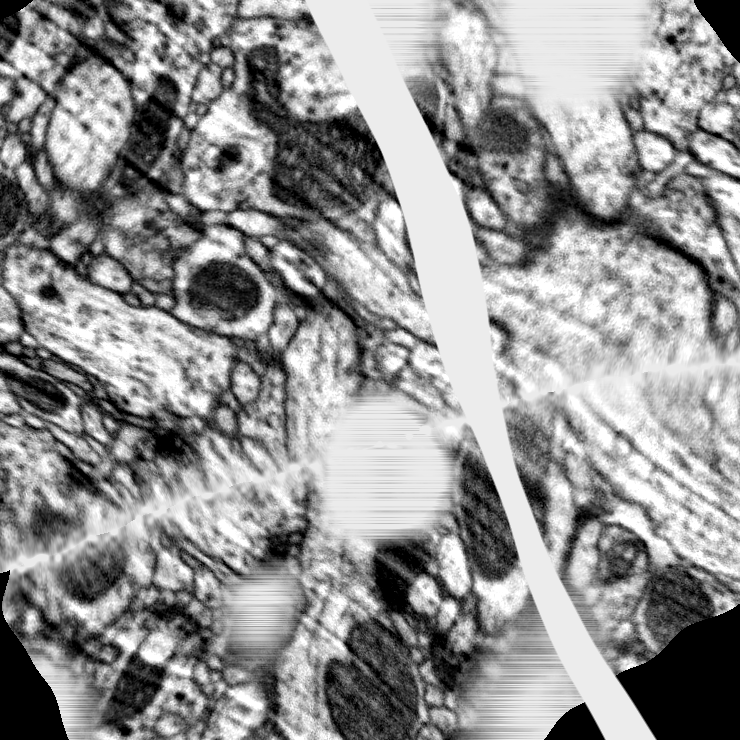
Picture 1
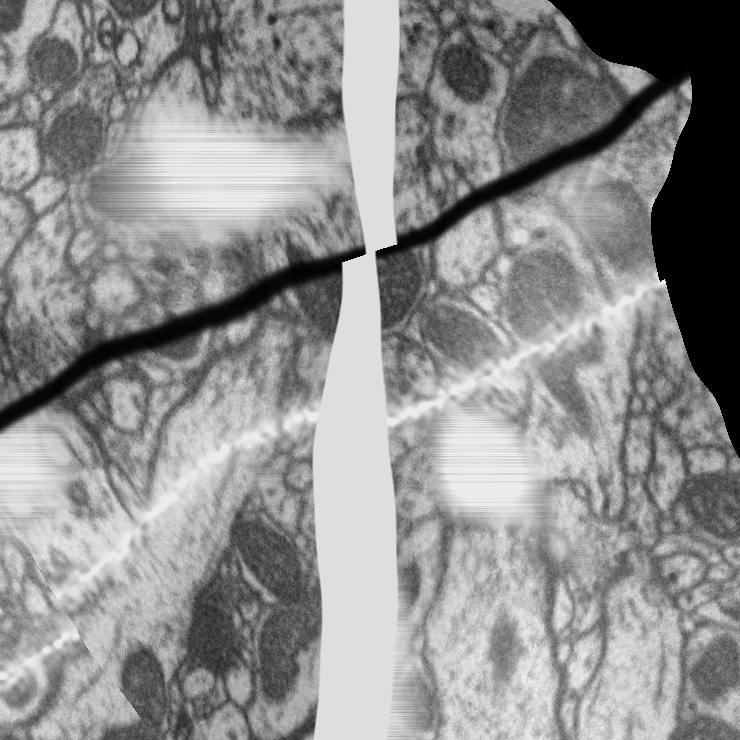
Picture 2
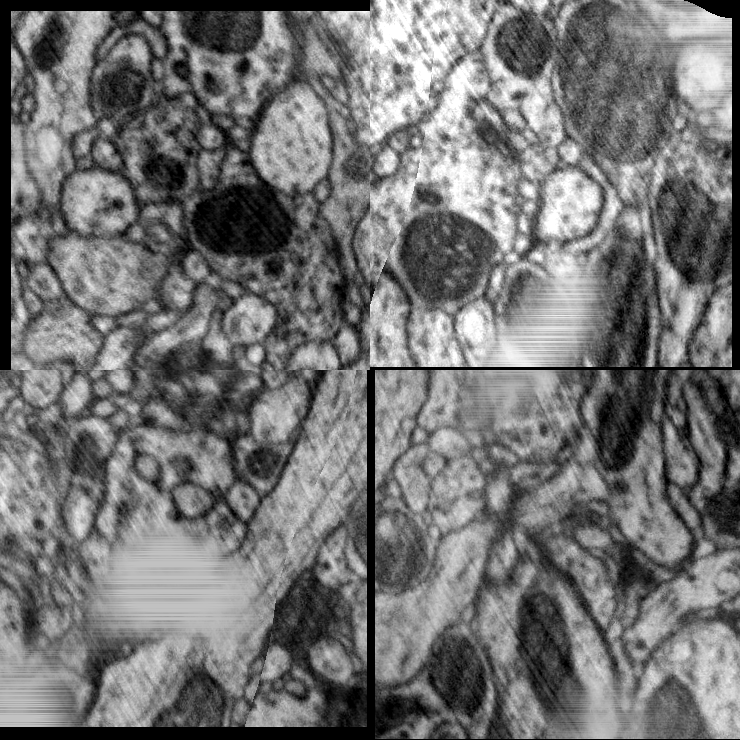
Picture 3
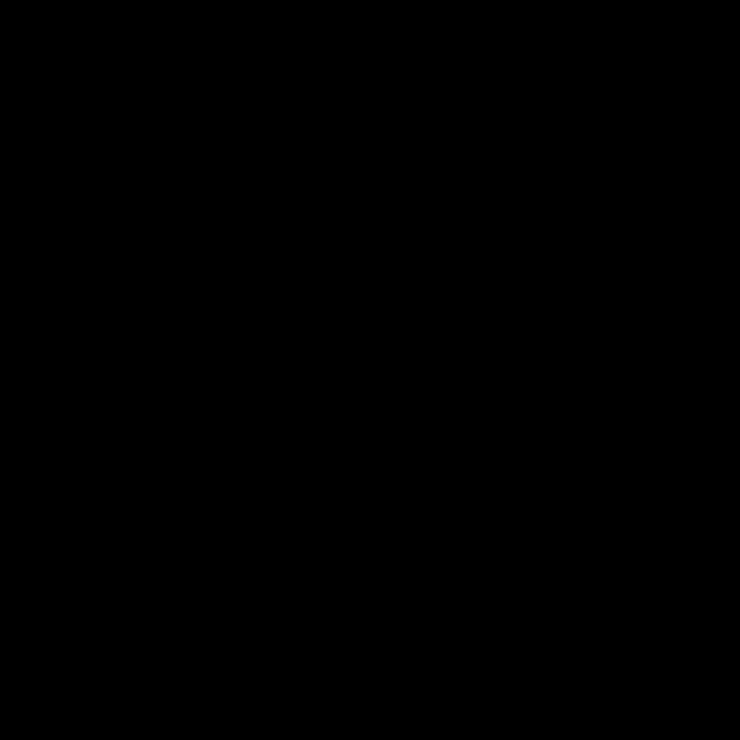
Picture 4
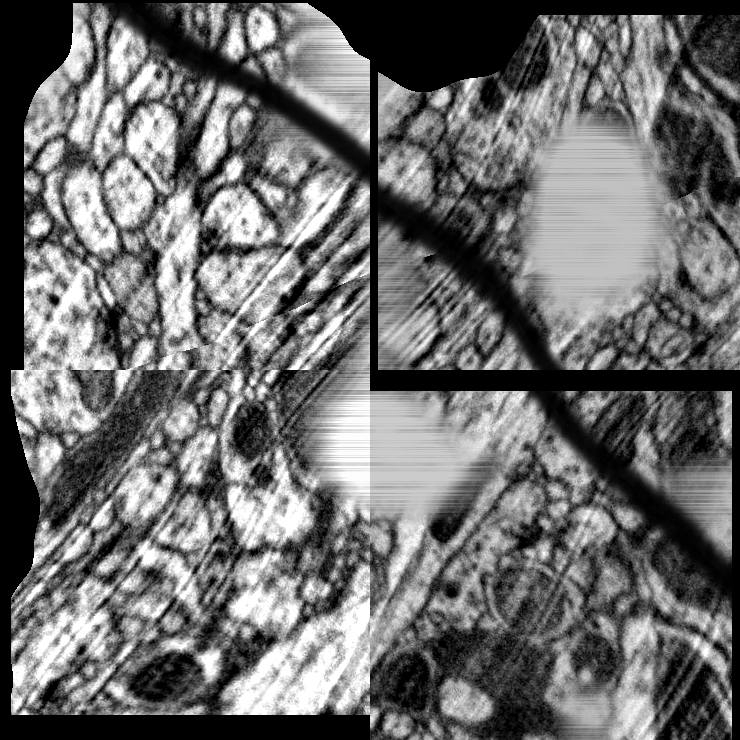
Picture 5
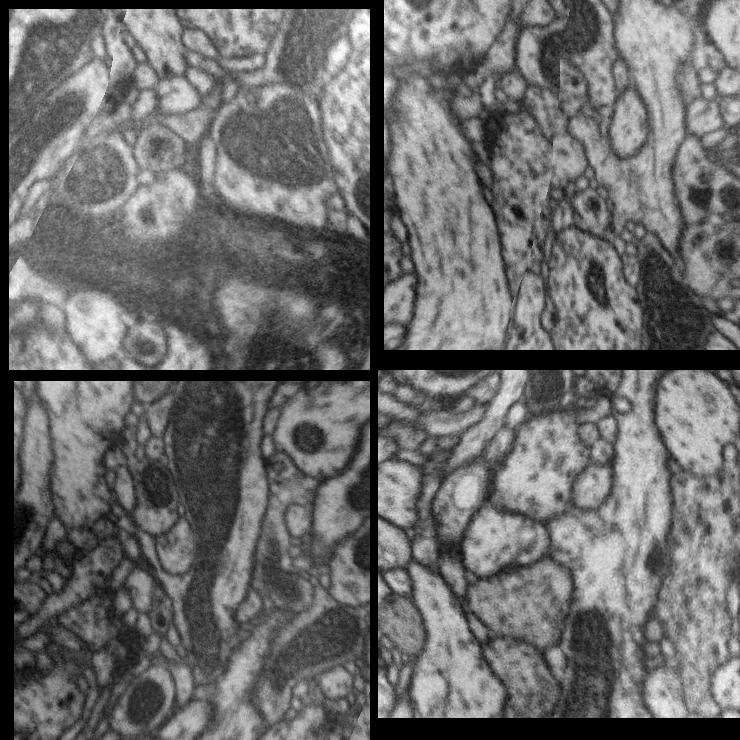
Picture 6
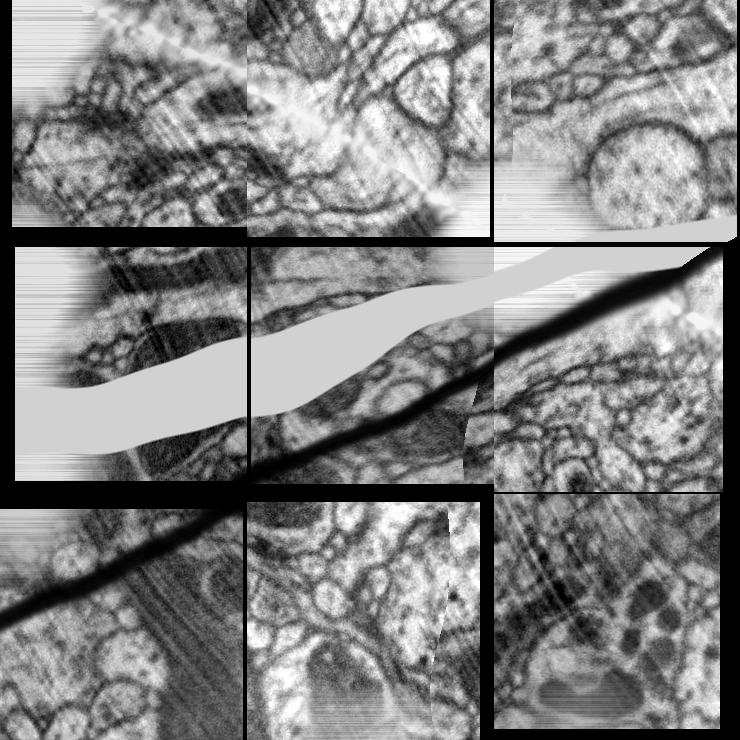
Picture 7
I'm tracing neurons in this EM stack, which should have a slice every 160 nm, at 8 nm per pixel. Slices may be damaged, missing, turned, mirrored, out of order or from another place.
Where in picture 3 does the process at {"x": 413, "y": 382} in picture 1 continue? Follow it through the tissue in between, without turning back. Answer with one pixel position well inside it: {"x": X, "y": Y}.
{"x": 408, "y": 471}

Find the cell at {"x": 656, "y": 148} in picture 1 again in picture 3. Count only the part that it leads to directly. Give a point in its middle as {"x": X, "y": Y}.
{"x": 682, "y": 468}

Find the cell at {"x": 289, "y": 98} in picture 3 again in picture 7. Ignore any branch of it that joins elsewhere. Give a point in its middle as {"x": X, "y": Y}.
{"x": 647, "y": 180}

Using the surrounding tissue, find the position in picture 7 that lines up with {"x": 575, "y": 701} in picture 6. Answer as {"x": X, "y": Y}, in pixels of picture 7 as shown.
{"x": 362, "y": 216}

